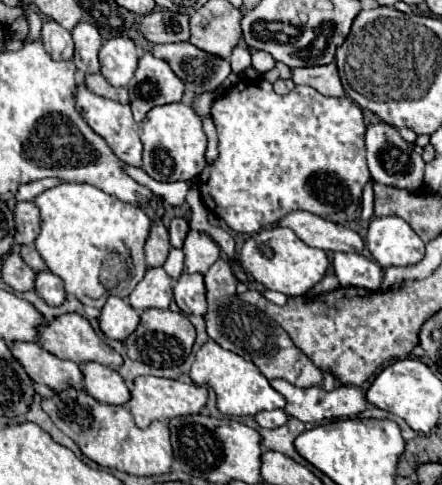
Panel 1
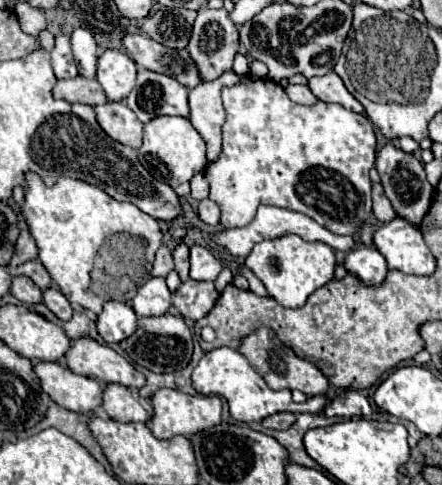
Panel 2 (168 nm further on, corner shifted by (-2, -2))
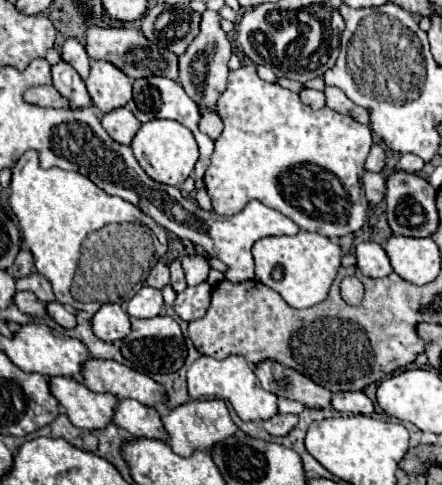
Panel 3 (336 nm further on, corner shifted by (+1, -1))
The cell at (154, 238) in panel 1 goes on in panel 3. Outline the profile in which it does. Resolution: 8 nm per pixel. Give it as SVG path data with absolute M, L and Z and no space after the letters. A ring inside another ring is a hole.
M158 261L156 267L152 267L152 271L150 271L148 279L146 279L146 285L162 289L168 283L170 283L170 269L168 269L168 265L164 261Z

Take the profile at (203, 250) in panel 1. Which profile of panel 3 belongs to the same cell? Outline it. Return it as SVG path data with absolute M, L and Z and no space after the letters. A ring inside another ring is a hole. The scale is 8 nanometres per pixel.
M200 253L186 255L186 257L182 259L182 267L184 267L184 273L186 273L188 285L198 285L198 283L206 281L208 271L210 271L208 259L206 259L204 255L200 255Z

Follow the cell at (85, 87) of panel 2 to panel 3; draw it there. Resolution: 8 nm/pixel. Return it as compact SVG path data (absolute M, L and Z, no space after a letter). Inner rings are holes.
M40 85L30 91L26 91L24 99L28 103L40 105L40 107L68 107L68 99L64 99L54 85Z

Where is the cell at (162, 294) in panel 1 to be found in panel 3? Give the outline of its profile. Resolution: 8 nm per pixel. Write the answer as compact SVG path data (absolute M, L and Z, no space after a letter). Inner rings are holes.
M144 285L130 301L128 301L128 313L130 317L158 317L164 309L162 291Z

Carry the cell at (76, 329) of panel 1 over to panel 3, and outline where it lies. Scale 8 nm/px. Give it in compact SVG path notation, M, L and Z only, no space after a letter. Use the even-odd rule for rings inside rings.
M86 359L82 363L82 379L92 391L112 393L120 399L132 397L144 405L154 405L166 399L166 391L160 383L112 359Z

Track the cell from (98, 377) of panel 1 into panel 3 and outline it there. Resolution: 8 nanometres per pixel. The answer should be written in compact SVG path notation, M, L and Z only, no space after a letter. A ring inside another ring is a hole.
M118 399L112 421L120 429L128 431L128 435L132 437L150 437L166 441L166 431L156 409L136 399Z

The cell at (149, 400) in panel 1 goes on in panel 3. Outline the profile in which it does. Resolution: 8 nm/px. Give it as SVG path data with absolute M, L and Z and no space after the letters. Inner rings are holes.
M204 399L204 401L188 401L184 405L172 407L168 411L168 415L162 417L164 429L168 433L166 443L170 445L170 449L182 457L188 457L192 451L200 449L200 451L208 451L214 443L230 437L236 433L236 425L230 419L228 407L222 399Z

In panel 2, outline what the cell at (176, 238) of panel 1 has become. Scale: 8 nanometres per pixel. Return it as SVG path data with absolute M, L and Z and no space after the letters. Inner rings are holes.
M179 244L173 250L173 258L175 258L175 272L179 274L181 282L185 282L189 278L189 248L185 244Z

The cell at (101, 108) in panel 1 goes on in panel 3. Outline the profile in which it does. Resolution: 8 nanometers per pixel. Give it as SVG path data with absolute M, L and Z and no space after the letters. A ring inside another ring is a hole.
M118 107L116 111L110 111L102 117L102 127L108 131L108 135L122 143L122 145L130 145L134 135L140 129L140 121L132 115L132 111L128 111L126 107Z

